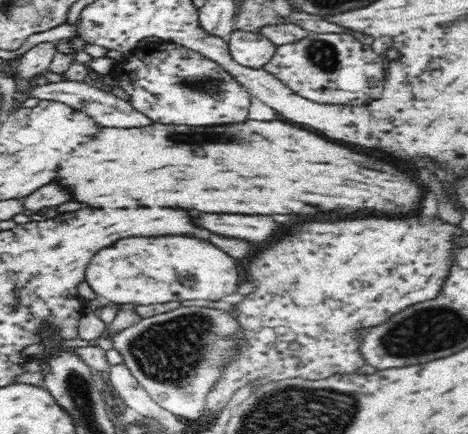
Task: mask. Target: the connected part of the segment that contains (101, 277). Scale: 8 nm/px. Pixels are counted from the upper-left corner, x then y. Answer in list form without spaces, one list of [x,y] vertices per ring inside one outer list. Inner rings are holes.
[[[132,236],[114,242],[110,248],[102,248],[98,252],[90,266],[86,268],[85,281],[100,300],[119,305],[148,306],[172,300],[195,300],[204,303],[210,300],[222,300],[224,296],[230,296],[238,288],[238,268],[236,262],[222,252],[218,246],[204,242],[194,236],[156,236],[156,238],[142,238]]]

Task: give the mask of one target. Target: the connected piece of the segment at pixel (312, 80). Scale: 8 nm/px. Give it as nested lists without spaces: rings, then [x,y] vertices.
[[[313,33],[293,43],[275,48],[274,56],[263,66],[290,90],[308,100],[342,106],[368,106],[386,84],[382,56],[348,33]]]

